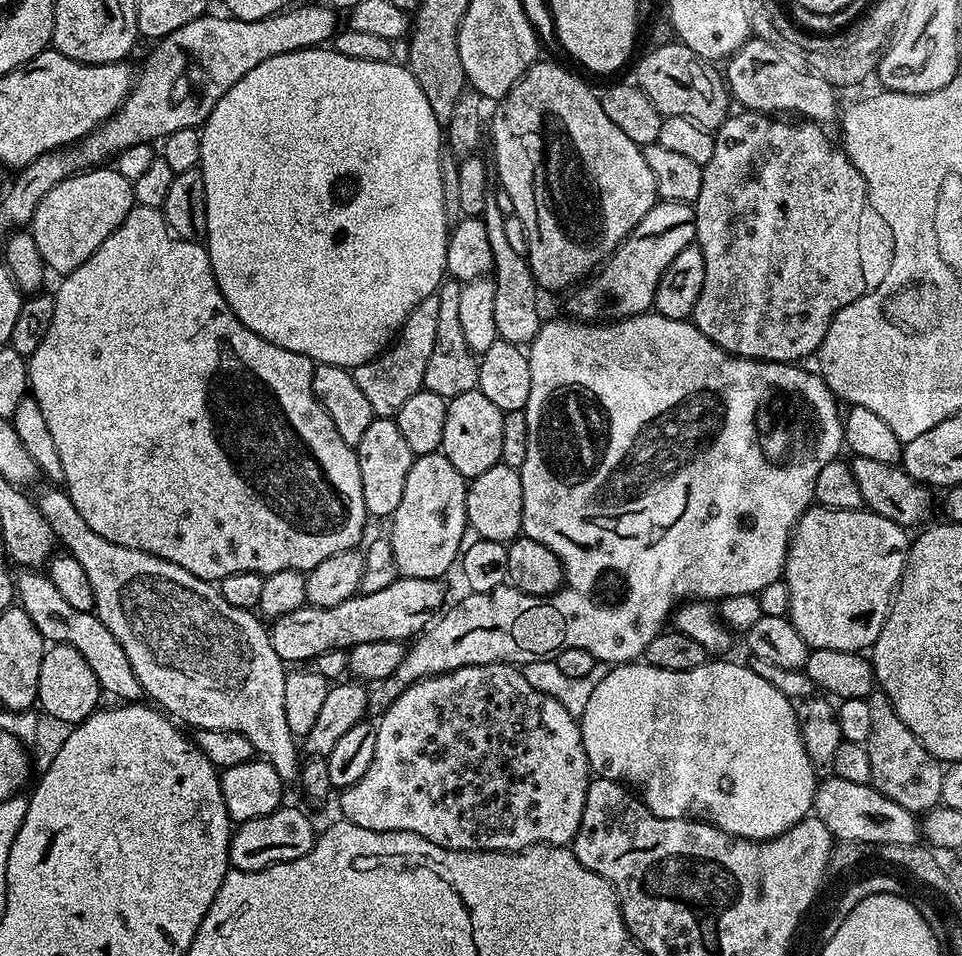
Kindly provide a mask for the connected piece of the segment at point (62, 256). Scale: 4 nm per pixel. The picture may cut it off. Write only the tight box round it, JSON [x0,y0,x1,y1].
[30,166,133,273]

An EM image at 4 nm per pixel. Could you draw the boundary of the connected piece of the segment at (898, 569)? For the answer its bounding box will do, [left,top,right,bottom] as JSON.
[782,506,910,653]

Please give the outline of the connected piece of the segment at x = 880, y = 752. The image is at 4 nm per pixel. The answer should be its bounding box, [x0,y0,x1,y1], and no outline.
[866,690,945,814]

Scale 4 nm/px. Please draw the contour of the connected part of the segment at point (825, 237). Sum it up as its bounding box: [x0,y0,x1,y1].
[690,110,868,364]

